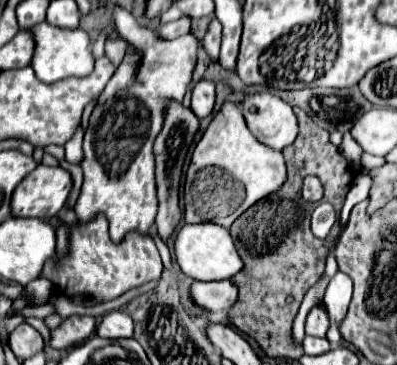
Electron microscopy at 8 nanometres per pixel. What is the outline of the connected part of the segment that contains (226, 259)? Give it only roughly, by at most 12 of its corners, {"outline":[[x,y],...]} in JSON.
{"outline":[[185,225],[175,239],[195,281],[231,279],[243,259],[229,229]]}

